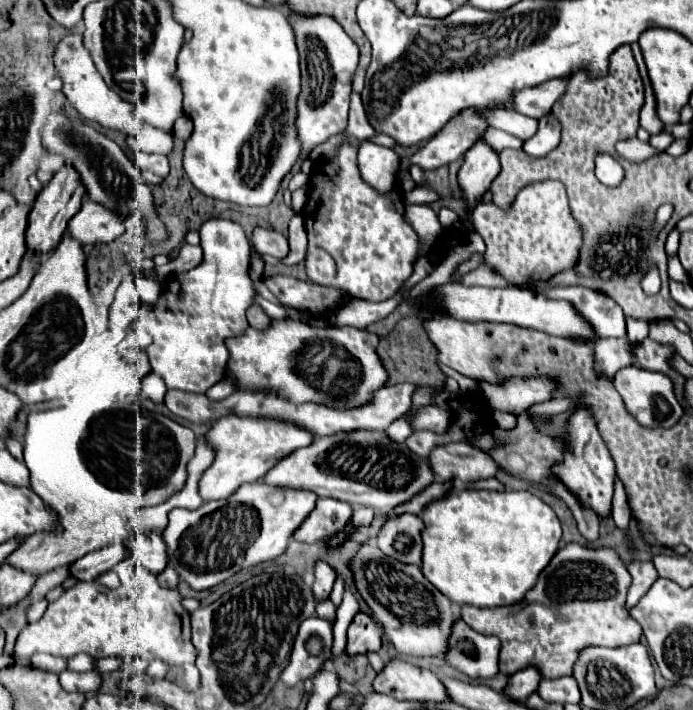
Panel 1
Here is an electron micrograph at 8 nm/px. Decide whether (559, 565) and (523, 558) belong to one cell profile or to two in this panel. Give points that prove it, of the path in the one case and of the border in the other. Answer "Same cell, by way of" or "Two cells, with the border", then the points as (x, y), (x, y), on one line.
Two cells, with the border (498, 607), (509, 606), (524, 600), (525, 595), (536, 586), (540, 574), (548, 566), (550, 560), (556, 555), (562, 544)

